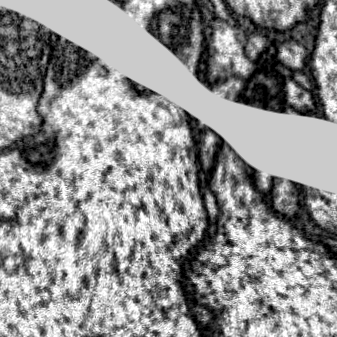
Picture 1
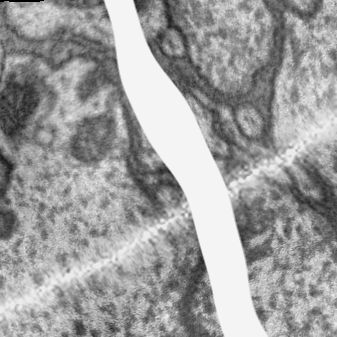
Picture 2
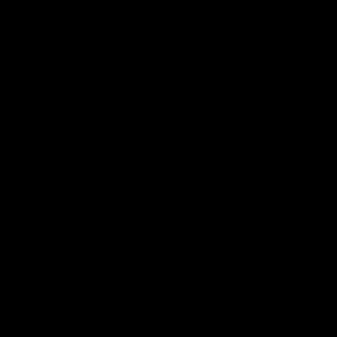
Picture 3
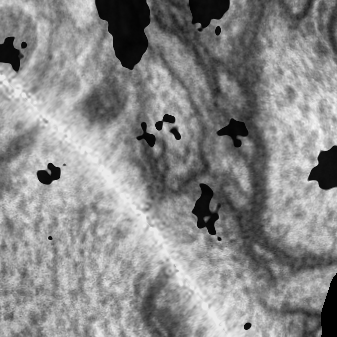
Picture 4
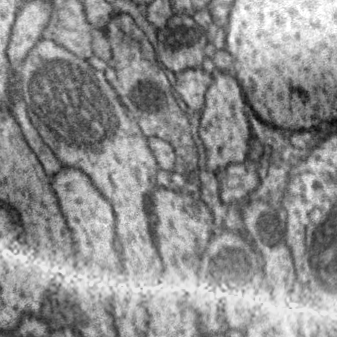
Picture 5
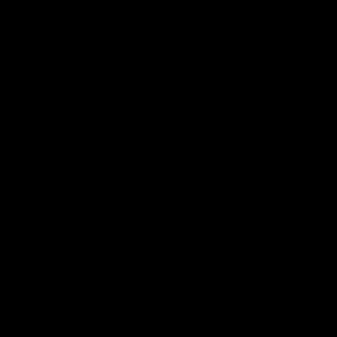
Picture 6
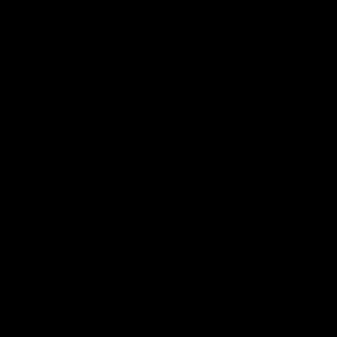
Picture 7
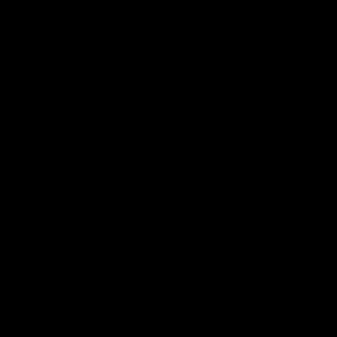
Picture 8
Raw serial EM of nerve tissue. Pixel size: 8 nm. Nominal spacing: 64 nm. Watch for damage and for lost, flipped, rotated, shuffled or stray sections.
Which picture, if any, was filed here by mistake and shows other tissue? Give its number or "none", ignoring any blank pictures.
5

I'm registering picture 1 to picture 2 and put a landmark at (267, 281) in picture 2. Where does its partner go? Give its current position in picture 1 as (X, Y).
(238, 271)

